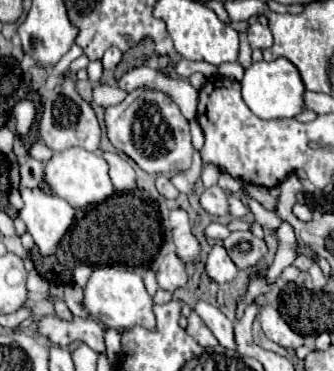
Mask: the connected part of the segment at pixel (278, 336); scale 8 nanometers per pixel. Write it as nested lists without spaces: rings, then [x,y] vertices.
[[[263,306],[259,310],[259,316],[261,316],[261,328],[263,328],[265,336],[269,340],[277,342],[279,346],[283,346],[285,350],[295,350],[295,348],[299,348],[299,346],[305,344],[303,336],[297,334],[297,332],[293,332],[275,308]]]

